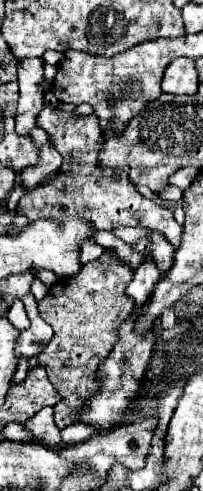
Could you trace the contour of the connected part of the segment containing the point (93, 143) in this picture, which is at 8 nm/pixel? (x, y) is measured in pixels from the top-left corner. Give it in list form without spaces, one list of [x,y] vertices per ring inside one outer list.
[[[45,105],[37,117],[37,127],[47,131],[49,141],[61,153],[63,165],[57,171],[55,179],[47,185],[39,185],[33,191],[27,191],[19,205],[17,213],[25,215],[29,223],[45,217],[65,217],[65,215],[83,215],[99,227],[99,231],[113,231],[115,227],[145,227],[167,237],[175,247],[181,245],[183,229],[173,219],[173,211],[159,207],[151,199],[143,197],[125,177],[123,171],[105,171],[97,167],[97,151],[103,141],[103,131],[99,127],[97,115],[77,115],[73,111],[63,111],[59,107]]]

